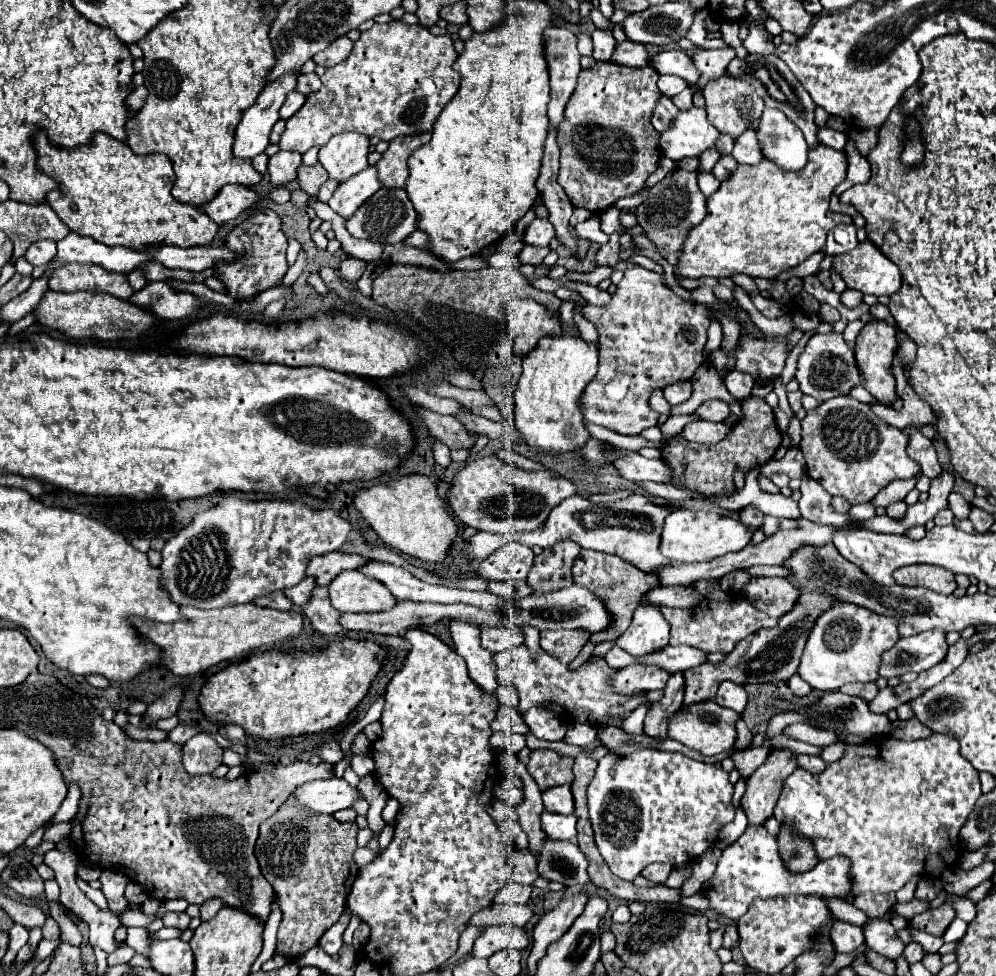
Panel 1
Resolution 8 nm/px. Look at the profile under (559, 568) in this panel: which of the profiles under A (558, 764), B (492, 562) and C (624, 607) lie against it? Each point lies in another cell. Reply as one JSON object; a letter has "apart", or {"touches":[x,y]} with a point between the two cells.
{"A":"apart","B":{"touches":[531,567]},"C":{"touches":[572,566]}}

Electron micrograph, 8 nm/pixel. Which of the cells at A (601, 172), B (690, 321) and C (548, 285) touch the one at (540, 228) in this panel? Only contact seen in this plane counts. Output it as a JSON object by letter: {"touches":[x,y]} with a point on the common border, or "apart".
{"A":"apart","B":"apart","C":"apart"}

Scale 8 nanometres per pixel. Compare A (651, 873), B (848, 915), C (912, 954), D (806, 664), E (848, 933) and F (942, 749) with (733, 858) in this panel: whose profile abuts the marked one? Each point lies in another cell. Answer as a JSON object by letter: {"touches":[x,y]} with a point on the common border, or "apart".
{"A":"apart","B":{"touches":[837,897]},"C":"apart","D":"apart","E":"apart","F":{"touches":[849,869]}}

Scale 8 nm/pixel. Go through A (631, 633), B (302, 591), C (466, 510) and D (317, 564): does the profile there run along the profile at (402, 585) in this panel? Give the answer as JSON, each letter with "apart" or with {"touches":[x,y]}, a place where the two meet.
{"A":"apart","B":"apart","C":"apart","D":{"touches":[363,565]}}

